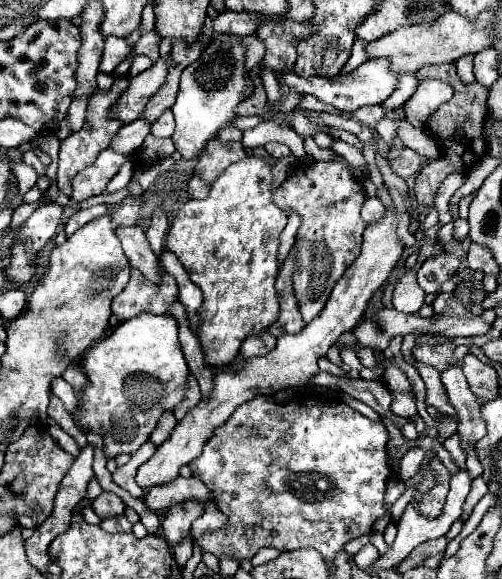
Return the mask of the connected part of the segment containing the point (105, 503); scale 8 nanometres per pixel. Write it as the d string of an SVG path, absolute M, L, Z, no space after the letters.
M103 492L93 504L91 508L95 510L95 514L103 520L103 518L117 518L117 516L123 516L125 514L125 504L123 500L113 494L113 492Z

